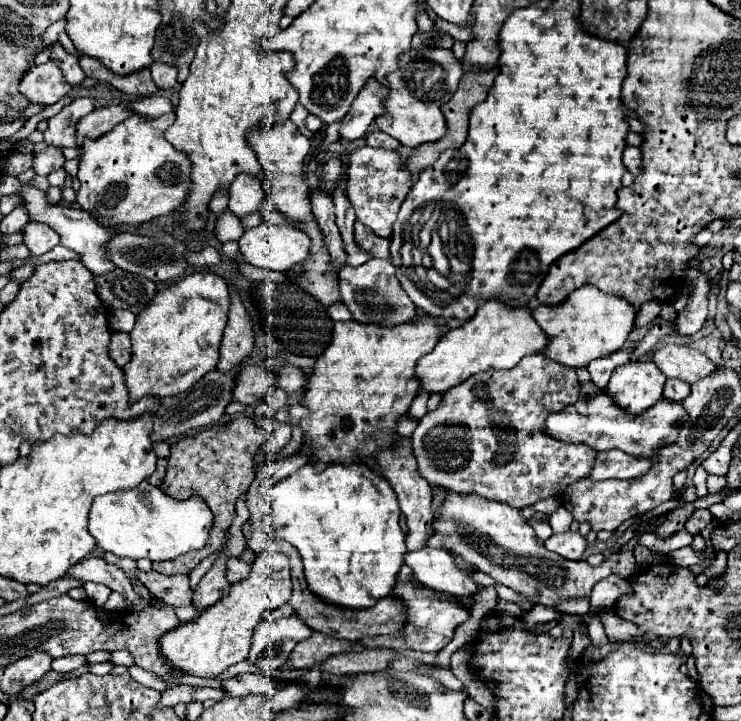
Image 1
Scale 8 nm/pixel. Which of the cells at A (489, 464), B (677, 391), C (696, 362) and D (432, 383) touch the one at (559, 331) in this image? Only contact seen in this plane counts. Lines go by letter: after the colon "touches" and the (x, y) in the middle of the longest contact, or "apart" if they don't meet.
A: touches (557, 363)
B: apart
C: apart
D: touches (539, 328)

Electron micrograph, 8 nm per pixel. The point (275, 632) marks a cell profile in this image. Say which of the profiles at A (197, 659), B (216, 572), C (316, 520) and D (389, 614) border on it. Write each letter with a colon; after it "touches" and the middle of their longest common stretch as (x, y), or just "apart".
A: touches (252, 636)
B: apart
C: apart
D: touches (303, 623)

